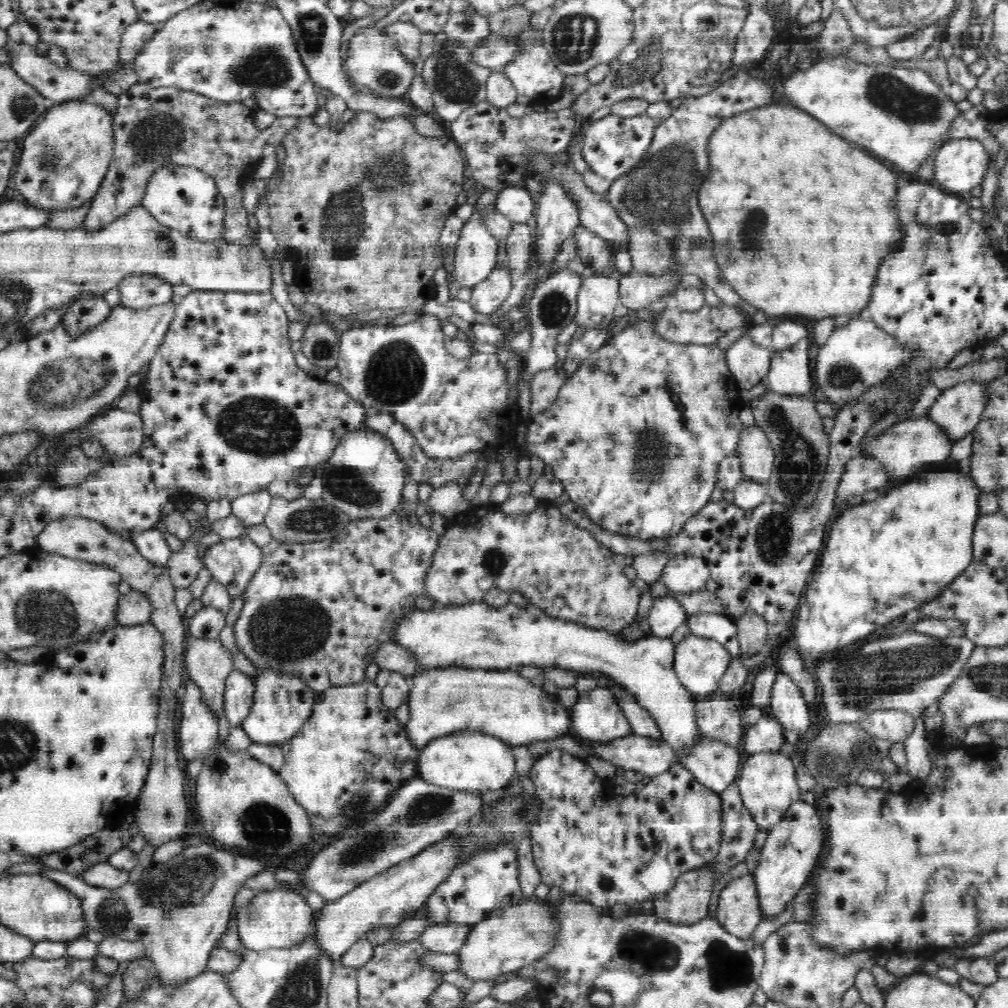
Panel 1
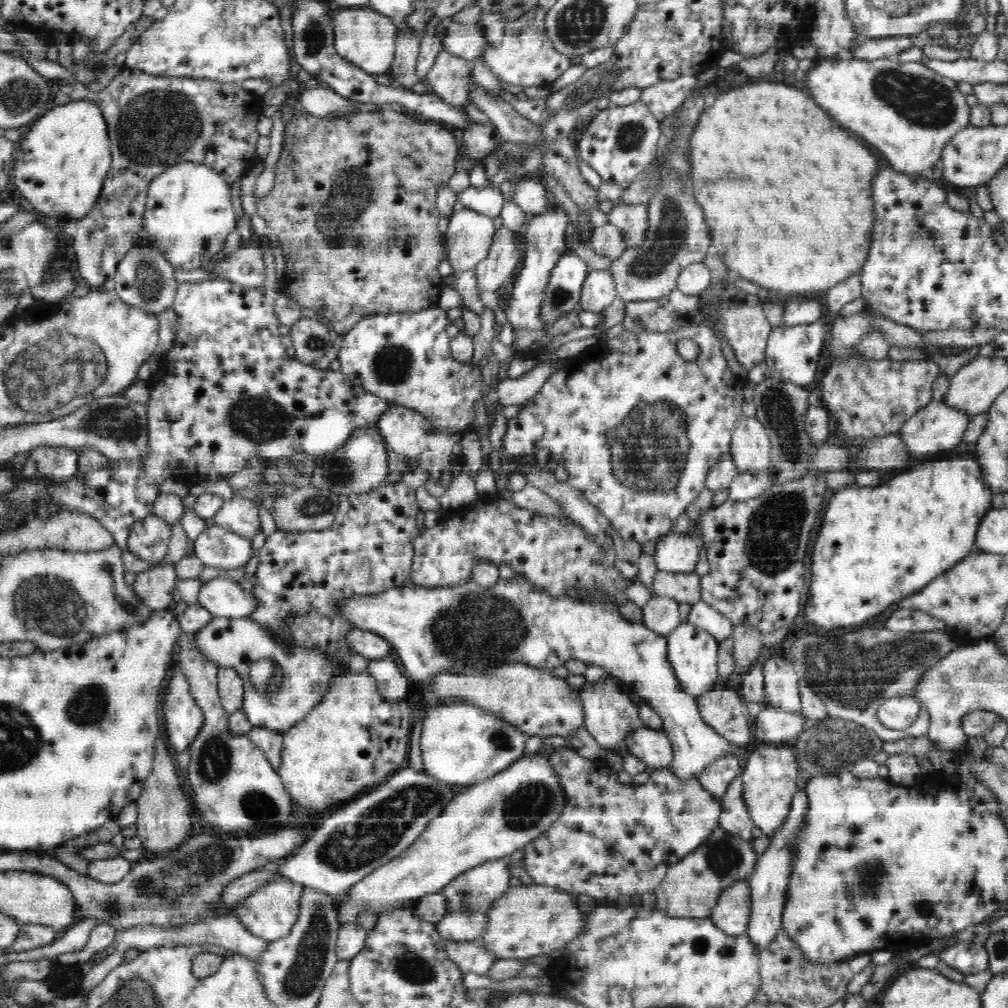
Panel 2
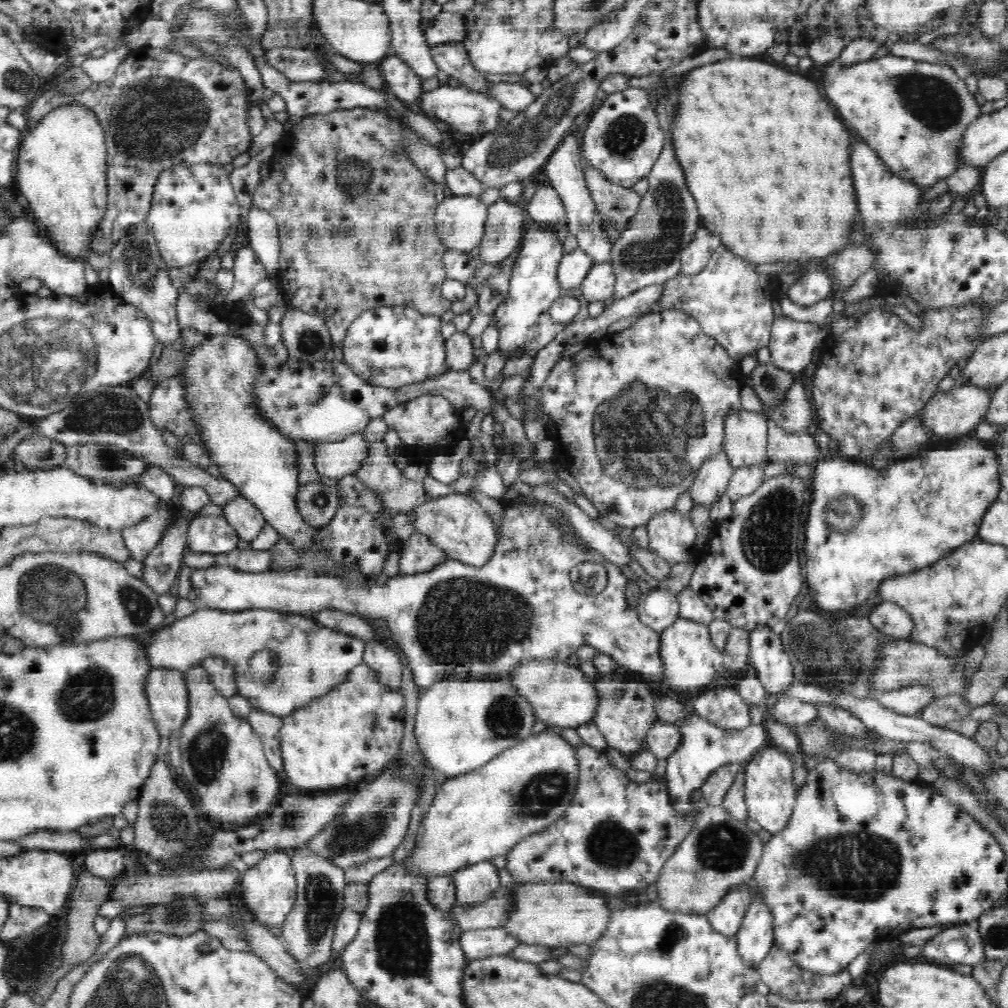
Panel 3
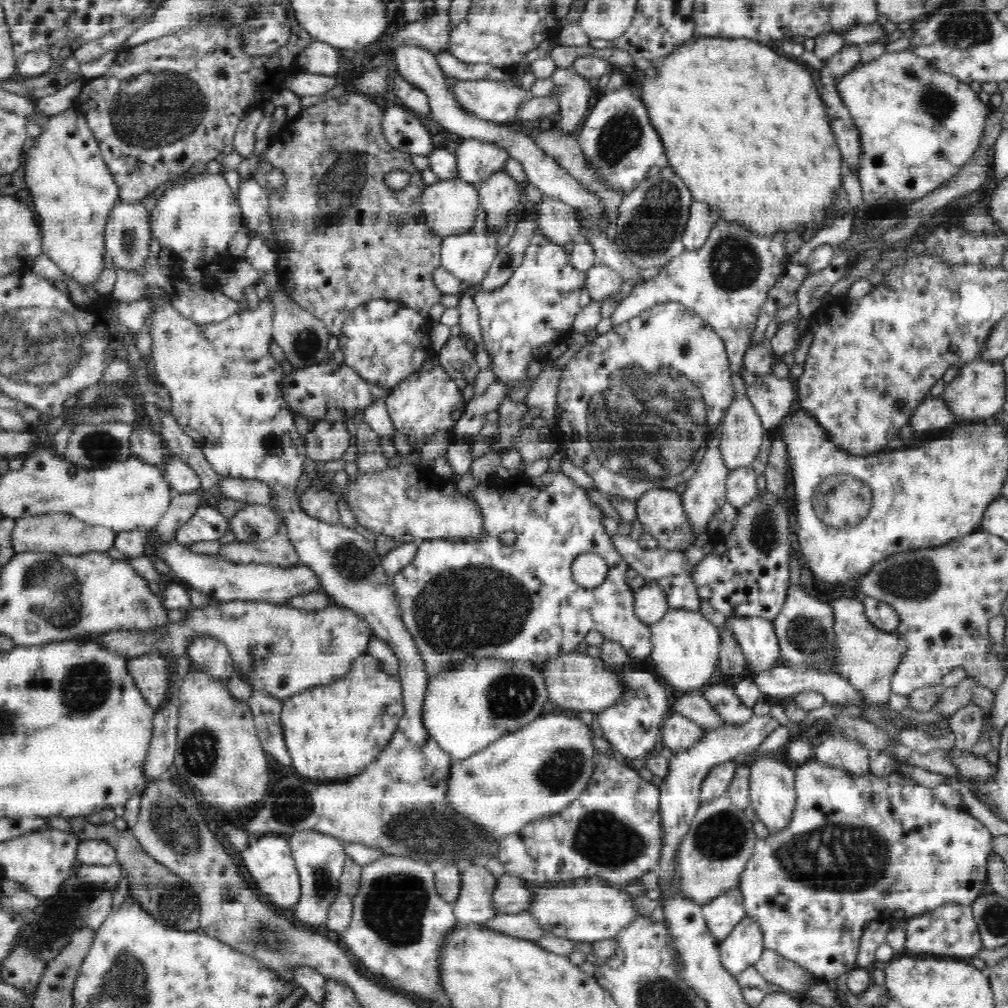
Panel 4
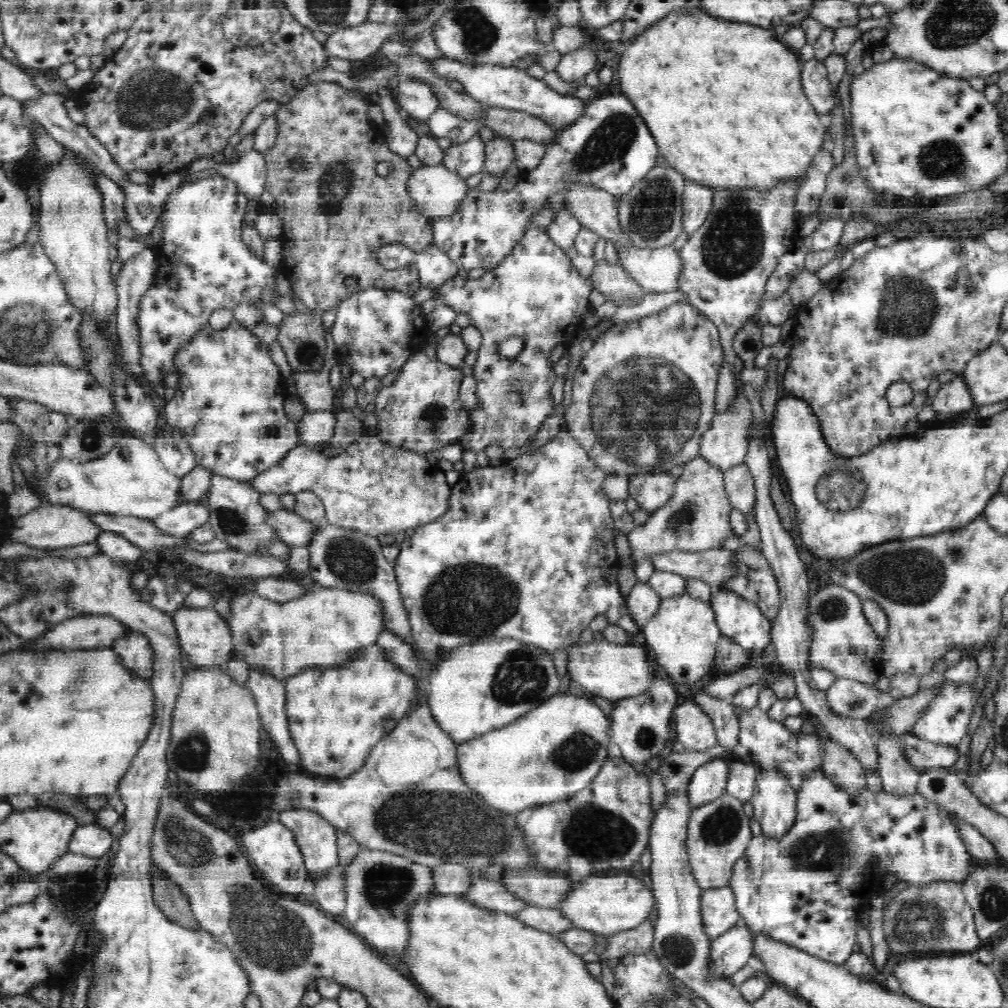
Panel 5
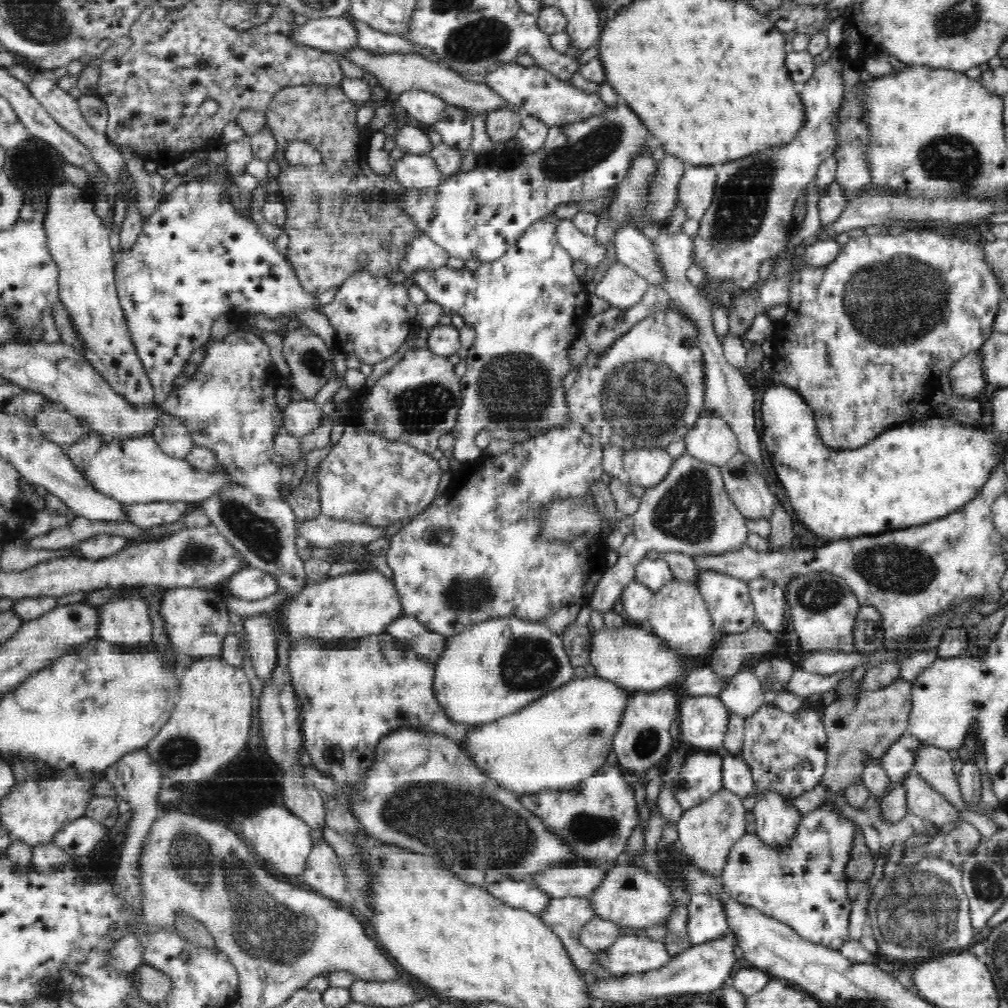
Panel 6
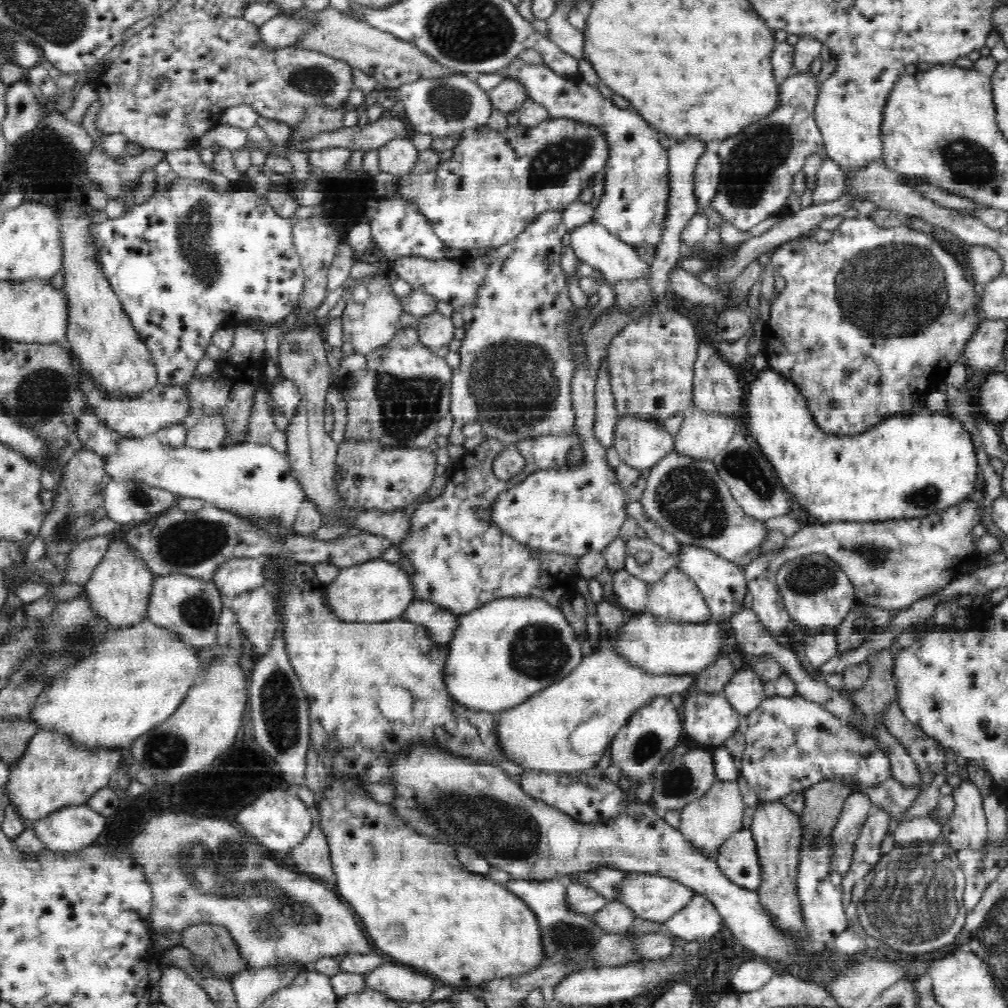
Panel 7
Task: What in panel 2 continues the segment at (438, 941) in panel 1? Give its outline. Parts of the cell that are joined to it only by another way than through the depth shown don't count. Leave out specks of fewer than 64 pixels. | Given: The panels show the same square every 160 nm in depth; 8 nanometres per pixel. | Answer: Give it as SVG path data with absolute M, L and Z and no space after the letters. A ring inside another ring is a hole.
M487 912L447 913L436 926L441 936L450 942L480 940L487 926Z

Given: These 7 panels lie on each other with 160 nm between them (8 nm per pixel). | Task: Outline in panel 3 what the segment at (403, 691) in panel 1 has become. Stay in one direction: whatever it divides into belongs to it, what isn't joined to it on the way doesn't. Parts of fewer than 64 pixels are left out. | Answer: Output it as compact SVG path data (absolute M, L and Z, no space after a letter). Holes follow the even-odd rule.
M378 642L365 644L363 662L377 674L377 678L385 687L400 690L402 686L402 664L398 651Z

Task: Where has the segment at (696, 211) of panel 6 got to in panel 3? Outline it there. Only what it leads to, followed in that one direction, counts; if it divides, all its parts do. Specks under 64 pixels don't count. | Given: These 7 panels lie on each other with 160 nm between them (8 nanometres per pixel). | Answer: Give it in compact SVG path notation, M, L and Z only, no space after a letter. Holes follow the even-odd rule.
M701 225L696 237L681 252L680 271L686 275L697 275L706 266L720 243L720 236L709 232Z

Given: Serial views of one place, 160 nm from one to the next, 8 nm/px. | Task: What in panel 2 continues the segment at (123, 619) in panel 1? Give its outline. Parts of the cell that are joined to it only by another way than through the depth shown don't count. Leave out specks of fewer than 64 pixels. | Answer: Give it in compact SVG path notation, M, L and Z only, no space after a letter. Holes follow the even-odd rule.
M161 564L137 575L133 582L136 595L154 611L169 610L177 600L175 564Z

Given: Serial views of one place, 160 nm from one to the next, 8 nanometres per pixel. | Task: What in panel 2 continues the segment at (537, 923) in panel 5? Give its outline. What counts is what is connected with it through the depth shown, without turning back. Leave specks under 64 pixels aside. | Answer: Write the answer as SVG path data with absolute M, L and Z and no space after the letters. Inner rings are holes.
M480 940L470 942L450 942L445 945L445 952L450 961L456 963L462 973L486 975L495 963L494 956L483 948Z

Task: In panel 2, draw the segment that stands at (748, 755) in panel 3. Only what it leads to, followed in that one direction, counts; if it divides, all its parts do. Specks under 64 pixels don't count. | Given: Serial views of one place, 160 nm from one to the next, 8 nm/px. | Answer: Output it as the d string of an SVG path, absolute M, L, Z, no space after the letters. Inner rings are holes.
M514 574L514 578L510 580L505 580L500 578L497 583L493 586L492 590L486 590L486 587L478 586L478 582L474 579L467 580L465 583L458 583L457 586L448 587L434 587L426 588L420 585L406 585L405 587L394 587L390 590L382 591L378 595L352 595L349 599L346 599L344 603L340 606L341 616L349 620L350 624L353 624L355 628L359 628L363 631L370 631L376 635L380 635L385 638L390 644L394 652L394 657L400 663L400 666L404 666L402 669L408 674L404 674L406 677L412 678L412 683L416 686L418 684L426 684L426 680L431 680L433 676L444 671L452 669L452 666L456 662L462 662L464 666L473 666L476 671L488 672L492 668L496 668L508 663L524 663L532 667L544 666L544 661L548 660L552 654L556 654L562 662L564 660L582 660L582 662L589 664L598 665L604 667L606 672L610 676L616 676L620 682L638 682L642 686L642 694L635 694L634 696L640 696L644 698L644 702L648 704L655 712L658 712L660 719L662 719L662 730L666 731L666 735L670 739L671 745L673 746L673 759L671 760L670 769L674 773L674 776L681 778L698 778L714 760L718 760L720 756L724 754L733 754L734 756L740 756L742 754L742 746L734 745L729 743L718 734L710 725L704 722L704 719L699 714L698 702L696 702L696 697L694 695L688 694L686 691L682 690L680 681L675 675L674 669L667 659L667 637L665 635L659 635L648 627L644 626L643 623L626 621L620 611L618 611L618 604L604 604L602 600L598 600L594 594L588 598L590 602L586 600L574 599L566 594L559 597L552 597L550 593L542 588L536 587L530 579L526 579L520 574ZM218 577L201 584L197 602L214 617L239 619L254 612L255 600L251 592L250 586Z

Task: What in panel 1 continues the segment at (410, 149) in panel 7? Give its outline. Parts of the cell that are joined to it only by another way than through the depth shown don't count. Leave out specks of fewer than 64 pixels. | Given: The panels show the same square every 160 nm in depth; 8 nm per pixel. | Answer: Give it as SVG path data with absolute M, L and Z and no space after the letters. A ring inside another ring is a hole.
M479 211L463 223L455 246L453 270L461 287L474 288L496 266L498 241L483 224Z

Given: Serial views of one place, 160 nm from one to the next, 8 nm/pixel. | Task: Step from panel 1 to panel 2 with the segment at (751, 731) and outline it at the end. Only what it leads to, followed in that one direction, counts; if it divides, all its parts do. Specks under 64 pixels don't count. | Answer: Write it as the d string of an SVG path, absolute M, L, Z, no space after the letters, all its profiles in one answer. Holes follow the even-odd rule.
M764 705L760 714L756 716L754 735L758 744L789 745L809 724L801 712L787 712L782 708Z

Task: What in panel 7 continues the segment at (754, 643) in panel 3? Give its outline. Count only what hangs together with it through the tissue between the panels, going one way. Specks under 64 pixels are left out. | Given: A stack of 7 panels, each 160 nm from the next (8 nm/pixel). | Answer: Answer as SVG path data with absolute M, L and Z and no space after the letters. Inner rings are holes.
M679 546L676 568L694 581L698 590L704 595L705 603L716 621L729 622L729 618L744 607L747 579L743 570L734 562L706 550L704 547Z

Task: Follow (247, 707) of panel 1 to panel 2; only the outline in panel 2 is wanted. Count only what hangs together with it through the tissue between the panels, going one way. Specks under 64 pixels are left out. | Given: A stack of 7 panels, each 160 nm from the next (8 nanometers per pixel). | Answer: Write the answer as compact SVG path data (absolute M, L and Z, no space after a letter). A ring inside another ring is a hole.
M220 667L217 672L218 694L228 716L242 710L245 687L241 676L230 667Z

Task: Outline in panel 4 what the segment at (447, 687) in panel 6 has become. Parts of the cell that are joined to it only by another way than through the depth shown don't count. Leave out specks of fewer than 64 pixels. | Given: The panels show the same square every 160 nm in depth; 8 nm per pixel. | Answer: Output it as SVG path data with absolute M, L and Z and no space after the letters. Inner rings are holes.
M502 659L465 661L466 664L432 676L423 700L422 723L426 732L438 743L438 748L450 755L451 762L468 759L478 751L489 748L509 732L520 731L542 714L544 704L548 702L546 683L542 684L542 672L538 672L534 663L502 664Z

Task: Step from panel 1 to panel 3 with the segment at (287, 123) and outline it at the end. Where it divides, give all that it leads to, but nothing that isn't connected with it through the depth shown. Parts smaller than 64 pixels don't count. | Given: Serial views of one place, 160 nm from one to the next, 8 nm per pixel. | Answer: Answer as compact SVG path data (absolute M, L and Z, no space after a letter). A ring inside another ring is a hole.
M134 49L131 53L129 52L126 58L120 63L113 78L105 82L92 82L92 86L86 88L86 91L80 94L60 94L58 93L58 87L55 85L42 94L40 98L33 100L30 106L22 110L21 113L29 118L30 124L33 124L58 106L64 104L82 104L86 108L91 109L101 123L102 130L105 132L105 144L107 145L108 200L106 204L106 214L102 216L102 220L100 220L98 224L98 229L95 230L94 236L90 238L90 246L88 246L88 249L92 250L92 252L98 252L100 254L108 252L109 254L120 239L129 235L129 232L132 231L133 228L136 228L138 224L142 224L142 221L147 220L150 207L152 206L153 188L156 184L156 180L158 180L158 176L162 174L162 171L182 164L192 166L194 164L208 163L221 166L224 162L232 162L234 156L238 156L238 154L242 154L242 152L248 150L251 135L248 125L248 108L251 101L249 100L249 94L247 93L247 88L240 71L236 67L228 67L218 63L218 60L216 60L216 62L210 61L208 60L208 56L202 58L199 56L199 53L192 54L191 56L192 58L188 59L184 56L184 53L181 55L179 55L178 52L166 53L166 49L162 49L161 52L158 52L158 49L146 49L142 55L140 49Z

